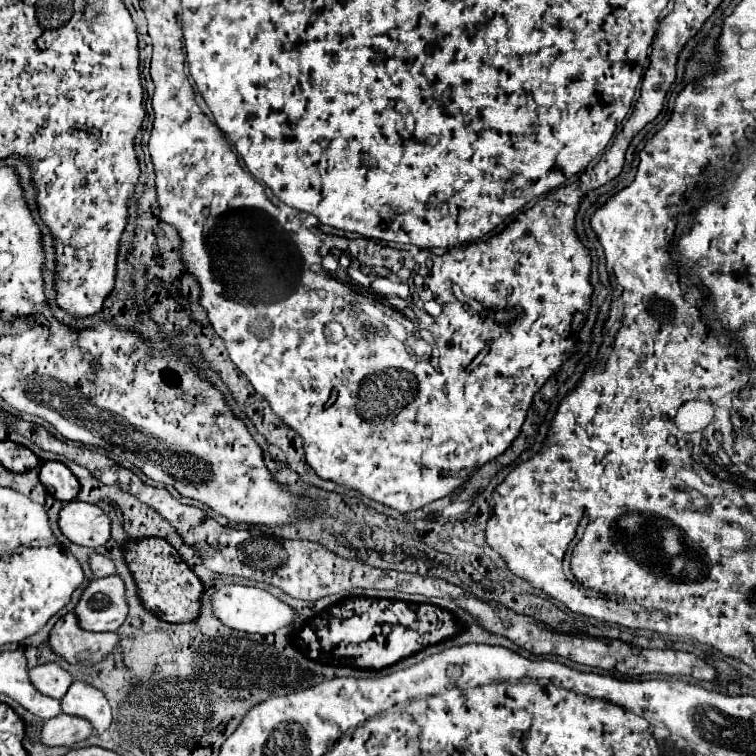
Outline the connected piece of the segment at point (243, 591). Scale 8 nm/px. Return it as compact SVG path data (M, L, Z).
M225 585L211 595L211 605L213 605L213 615L225 627L231 627L235 631L245 631L245 633L259 633L259 635L269 635L281 627L293 625L297 617L291 607L287 607L283 601L279 601L277 597L273 597L271 593L259 587Z

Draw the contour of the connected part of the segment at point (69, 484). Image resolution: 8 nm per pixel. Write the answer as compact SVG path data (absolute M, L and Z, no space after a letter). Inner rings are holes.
M45 461L41 465L39 481L47 489L47 493L51 493L61 503L69 503L79 493L77 477L63 463L57 461Z

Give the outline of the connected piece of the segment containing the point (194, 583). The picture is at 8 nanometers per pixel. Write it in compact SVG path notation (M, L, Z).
M157 537L127 541L127 545L123 545L123 557L127 557L127 567L135 577L139 599L143 601L143 607L147 607L147 611L153 611L167 623L185 623L193 621L199 615L203 583L167 541Z

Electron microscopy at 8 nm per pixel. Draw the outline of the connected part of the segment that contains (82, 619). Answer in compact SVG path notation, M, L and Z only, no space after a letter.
M117 575L93 579L75 607L77 621L85 631L117 631L127 613L123 581Z

